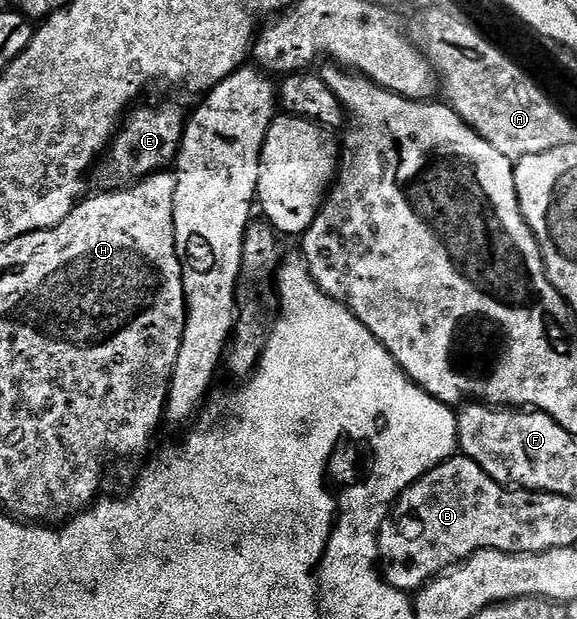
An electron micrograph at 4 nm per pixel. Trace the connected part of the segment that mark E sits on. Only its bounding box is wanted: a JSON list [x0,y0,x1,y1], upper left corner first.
[93,102,185,192]

